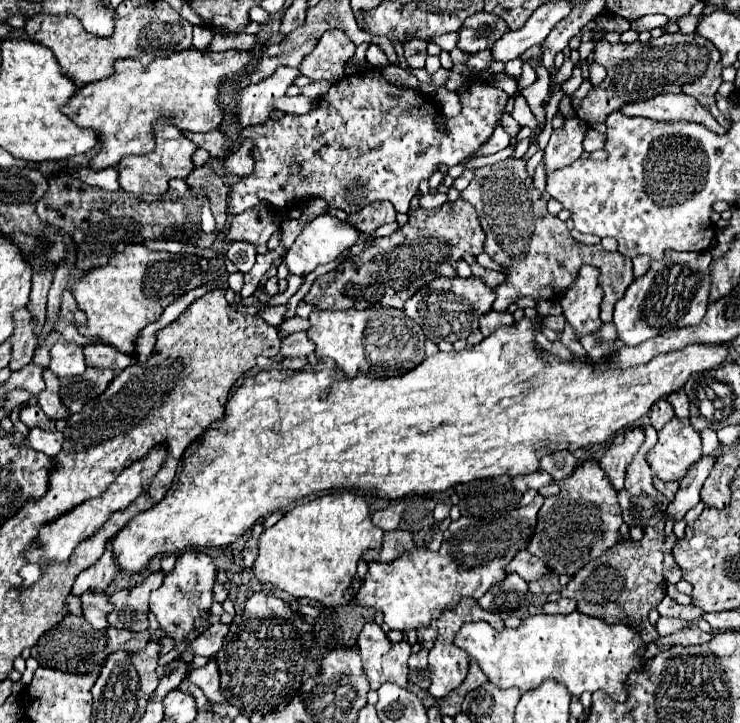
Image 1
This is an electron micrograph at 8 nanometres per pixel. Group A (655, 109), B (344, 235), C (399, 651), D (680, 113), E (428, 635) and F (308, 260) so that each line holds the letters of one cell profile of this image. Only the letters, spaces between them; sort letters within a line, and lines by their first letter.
A D
B F
C
E

